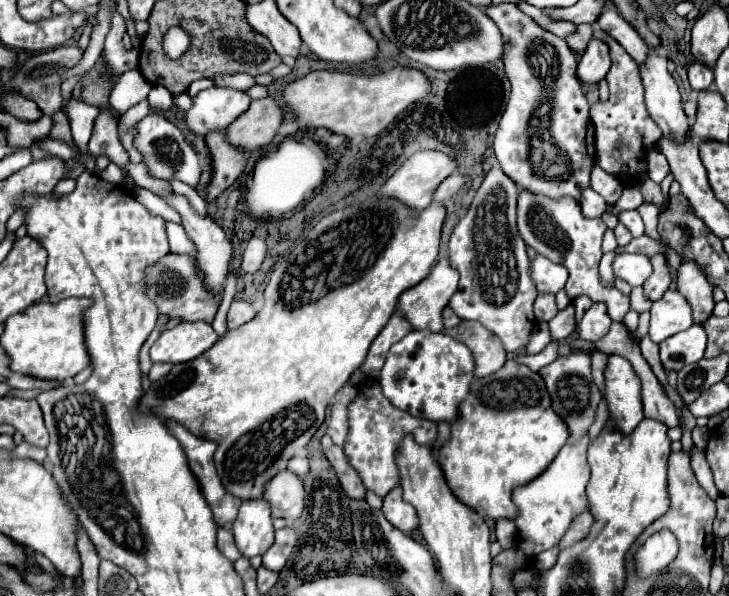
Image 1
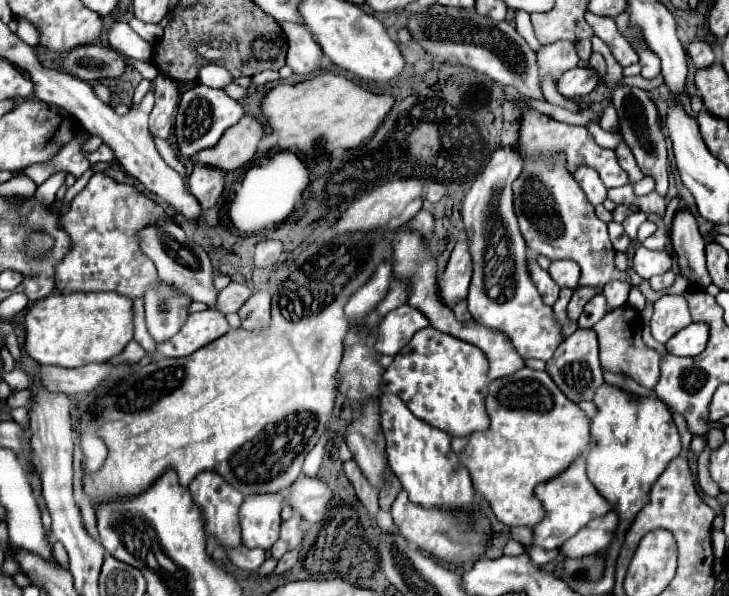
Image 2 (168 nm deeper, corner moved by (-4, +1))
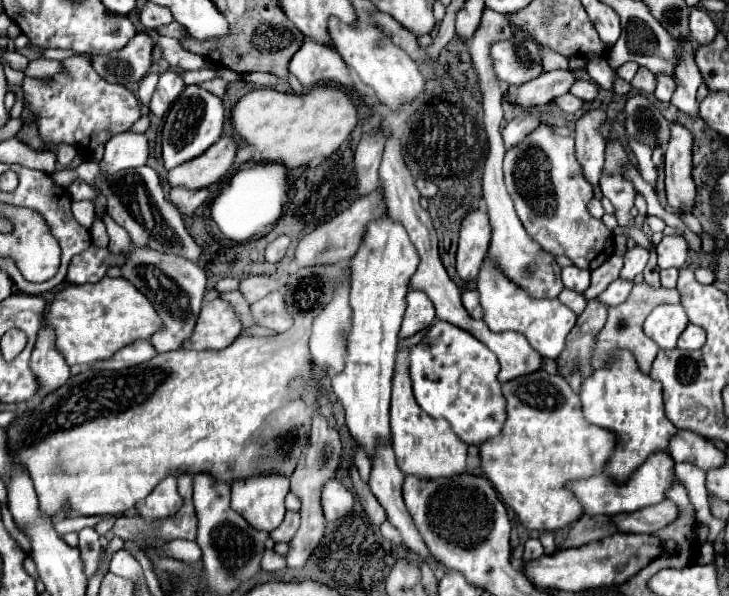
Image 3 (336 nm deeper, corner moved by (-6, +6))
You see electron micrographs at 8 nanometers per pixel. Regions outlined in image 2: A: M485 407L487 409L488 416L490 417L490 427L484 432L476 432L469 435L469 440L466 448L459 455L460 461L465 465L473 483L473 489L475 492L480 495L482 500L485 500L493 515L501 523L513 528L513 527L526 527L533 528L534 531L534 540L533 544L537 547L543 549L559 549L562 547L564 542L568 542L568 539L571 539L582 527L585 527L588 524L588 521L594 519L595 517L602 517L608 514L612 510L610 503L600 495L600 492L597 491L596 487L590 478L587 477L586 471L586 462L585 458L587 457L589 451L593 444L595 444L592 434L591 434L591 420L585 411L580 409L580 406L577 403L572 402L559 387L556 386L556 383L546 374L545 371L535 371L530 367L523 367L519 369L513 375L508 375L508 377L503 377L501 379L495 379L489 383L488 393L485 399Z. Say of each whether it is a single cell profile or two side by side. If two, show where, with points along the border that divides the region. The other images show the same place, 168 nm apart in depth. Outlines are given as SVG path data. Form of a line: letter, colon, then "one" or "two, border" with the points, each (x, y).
A: two, border (584, 458), (579, 456), (562, 472), (535, 488), (544, 516), (533, 528)

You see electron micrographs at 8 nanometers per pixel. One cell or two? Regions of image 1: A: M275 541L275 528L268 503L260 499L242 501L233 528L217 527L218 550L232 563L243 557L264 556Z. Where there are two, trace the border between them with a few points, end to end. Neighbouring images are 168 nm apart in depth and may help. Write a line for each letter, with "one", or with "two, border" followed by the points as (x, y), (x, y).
A: two, border (231, 530), (234, 546), (241, 556)

